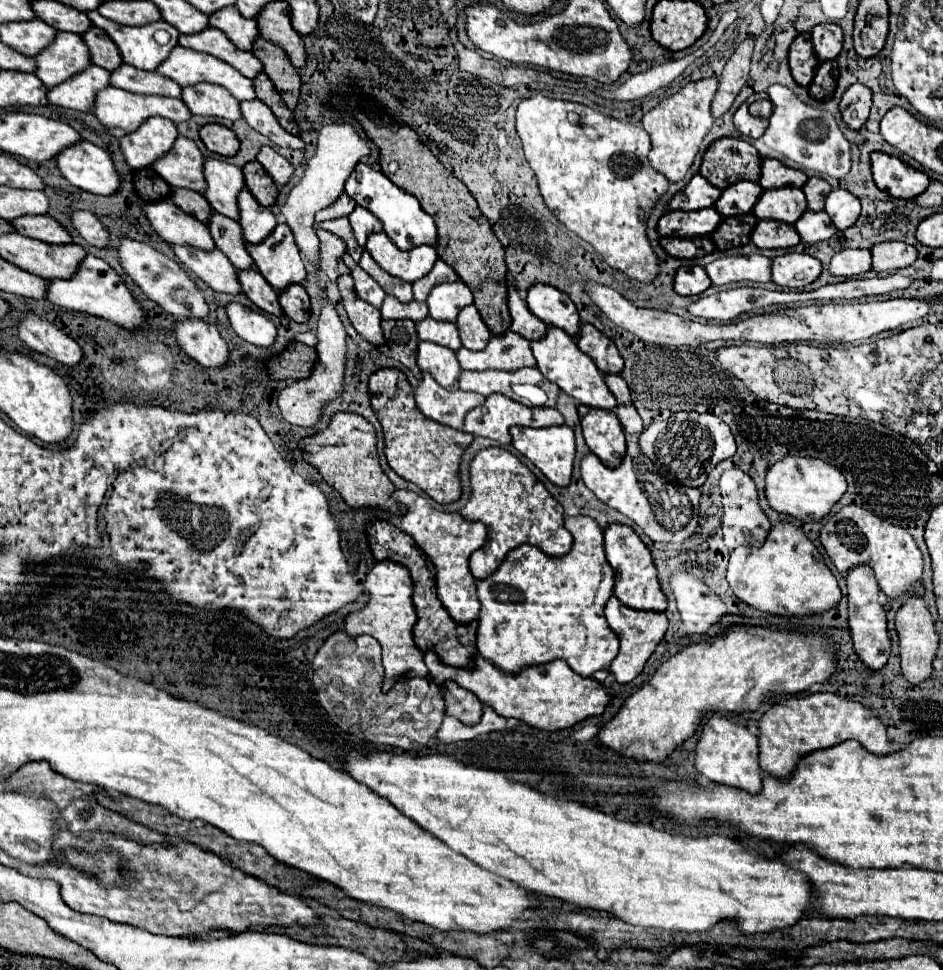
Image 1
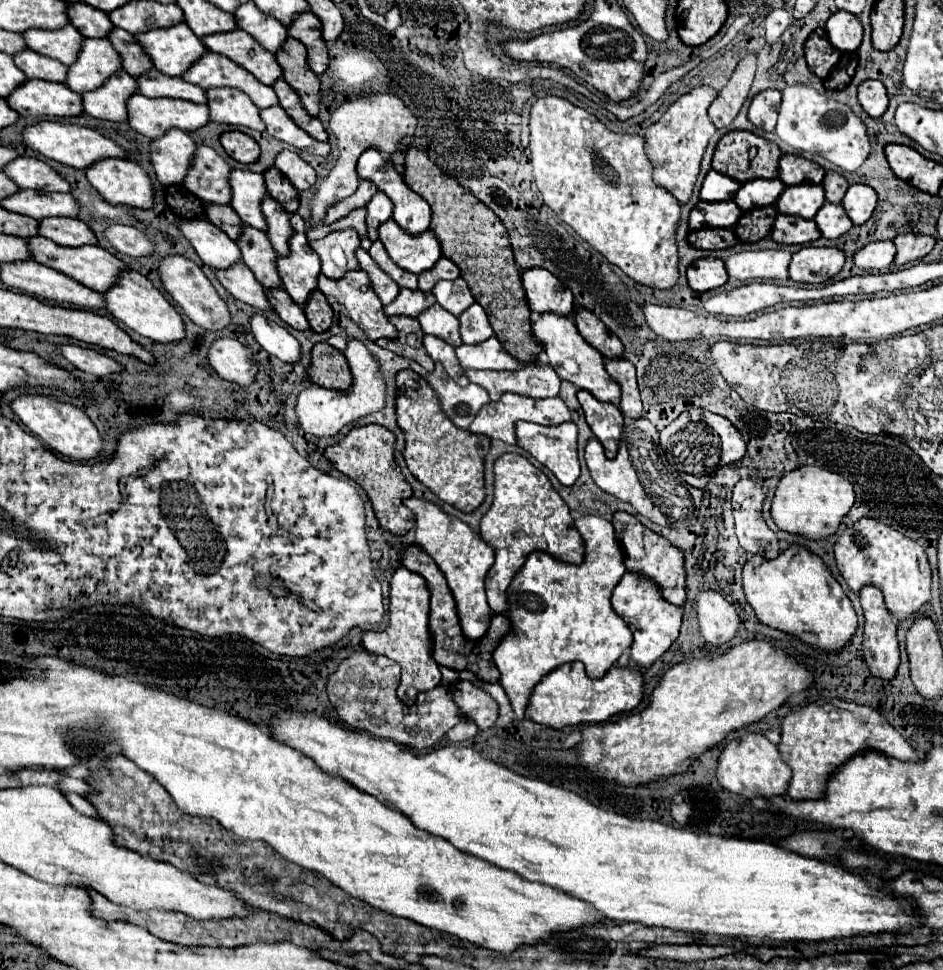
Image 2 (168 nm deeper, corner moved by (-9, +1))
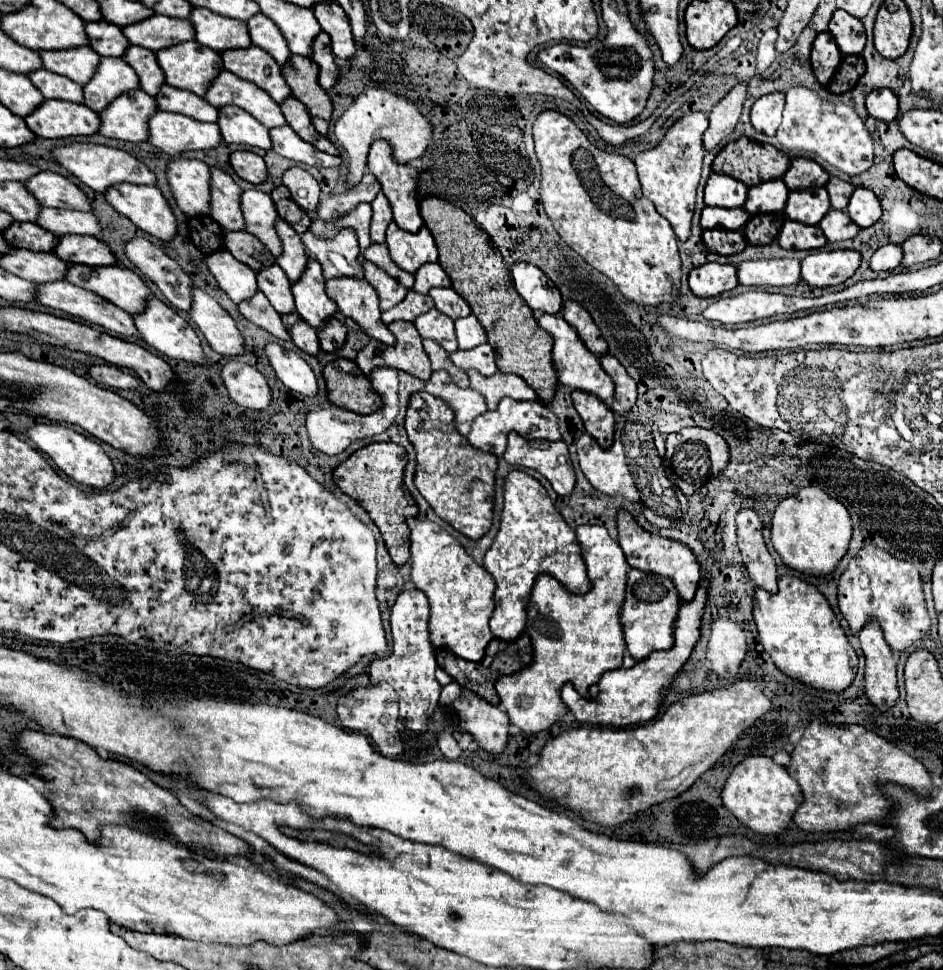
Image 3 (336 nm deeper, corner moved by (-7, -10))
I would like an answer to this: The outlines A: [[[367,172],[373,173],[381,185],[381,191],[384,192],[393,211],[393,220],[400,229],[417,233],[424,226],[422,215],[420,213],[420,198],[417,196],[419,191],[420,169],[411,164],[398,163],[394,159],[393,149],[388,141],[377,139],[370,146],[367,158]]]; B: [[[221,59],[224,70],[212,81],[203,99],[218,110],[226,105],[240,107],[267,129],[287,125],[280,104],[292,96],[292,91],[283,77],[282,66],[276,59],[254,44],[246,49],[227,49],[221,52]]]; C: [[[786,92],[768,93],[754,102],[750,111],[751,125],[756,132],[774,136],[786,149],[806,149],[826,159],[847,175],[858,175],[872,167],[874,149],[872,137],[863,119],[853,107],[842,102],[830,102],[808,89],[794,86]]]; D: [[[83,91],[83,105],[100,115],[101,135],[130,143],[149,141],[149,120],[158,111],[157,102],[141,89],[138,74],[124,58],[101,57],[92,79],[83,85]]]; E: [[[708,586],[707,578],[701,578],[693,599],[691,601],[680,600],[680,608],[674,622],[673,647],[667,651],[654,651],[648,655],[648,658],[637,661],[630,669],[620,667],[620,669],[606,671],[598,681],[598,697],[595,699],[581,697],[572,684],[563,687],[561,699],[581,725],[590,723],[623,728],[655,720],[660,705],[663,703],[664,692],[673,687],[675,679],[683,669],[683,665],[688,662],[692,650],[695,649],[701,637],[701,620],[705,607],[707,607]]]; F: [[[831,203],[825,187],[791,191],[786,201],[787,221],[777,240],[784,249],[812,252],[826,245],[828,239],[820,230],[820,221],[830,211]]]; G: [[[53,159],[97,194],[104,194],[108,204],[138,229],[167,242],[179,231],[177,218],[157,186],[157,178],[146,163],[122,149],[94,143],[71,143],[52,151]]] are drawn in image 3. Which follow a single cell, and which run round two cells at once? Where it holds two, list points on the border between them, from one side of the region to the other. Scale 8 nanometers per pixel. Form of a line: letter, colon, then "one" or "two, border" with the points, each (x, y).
A: one
B: two, border (224, 70), (253, 82), (279, 104)
C: two, border (785, 100), (782, 118), (775, 133)
D: two, border (140, 89), (129, 90), (116, 96), (99, 113)
E: one
F: two, border (787, 220), (791, 219), (806, 224), (818, 225)
G: two, border (156, 186), (120, 182), (110, 186), (104, 194)

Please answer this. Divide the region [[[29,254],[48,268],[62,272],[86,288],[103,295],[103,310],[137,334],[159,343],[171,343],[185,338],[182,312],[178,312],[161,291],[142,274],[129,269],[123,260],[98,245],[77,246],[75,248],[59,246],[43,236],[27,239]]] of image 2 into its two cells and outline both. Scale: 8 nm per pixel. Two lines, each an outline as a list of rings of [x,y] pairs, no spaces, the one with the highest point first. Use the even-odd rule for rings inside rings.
[[[39,235],[27,239],[27,245],[31,259],[48,266],[48,268],[53,268],[57,272],[62,272],[86,288],[101,294],[112,287],[120,272],[128,269],[123,260],[118,259],[117,256],[98,245],[77,246],[75,248],[59,246]]]
[[[133,269],[120,272],[112,287],[102,295],[103,310],[137,334],[159,343],[171,343],[185,338],[182,312],[178,312],[146,276]]]

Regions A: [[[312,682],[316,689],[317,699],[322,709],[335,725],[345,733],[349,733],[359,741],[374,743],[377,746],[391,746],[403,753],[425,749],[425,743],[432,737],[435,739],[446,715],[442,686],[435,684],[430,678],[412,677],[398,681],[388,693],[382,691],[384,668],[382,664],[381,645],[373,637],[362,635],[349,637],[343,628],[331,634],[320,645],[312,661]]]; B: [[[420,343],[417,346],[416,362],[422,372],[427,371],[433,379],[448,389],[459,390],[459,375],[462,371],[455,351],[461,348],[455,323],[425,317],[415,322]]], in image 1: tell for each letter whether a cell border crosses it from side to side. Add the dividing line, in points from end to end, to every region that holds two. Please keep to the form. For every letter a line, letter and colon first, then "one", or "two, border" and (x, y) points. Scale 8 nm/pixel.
A: one
B: two, border (420, 341), (436, 342), (454, 351)

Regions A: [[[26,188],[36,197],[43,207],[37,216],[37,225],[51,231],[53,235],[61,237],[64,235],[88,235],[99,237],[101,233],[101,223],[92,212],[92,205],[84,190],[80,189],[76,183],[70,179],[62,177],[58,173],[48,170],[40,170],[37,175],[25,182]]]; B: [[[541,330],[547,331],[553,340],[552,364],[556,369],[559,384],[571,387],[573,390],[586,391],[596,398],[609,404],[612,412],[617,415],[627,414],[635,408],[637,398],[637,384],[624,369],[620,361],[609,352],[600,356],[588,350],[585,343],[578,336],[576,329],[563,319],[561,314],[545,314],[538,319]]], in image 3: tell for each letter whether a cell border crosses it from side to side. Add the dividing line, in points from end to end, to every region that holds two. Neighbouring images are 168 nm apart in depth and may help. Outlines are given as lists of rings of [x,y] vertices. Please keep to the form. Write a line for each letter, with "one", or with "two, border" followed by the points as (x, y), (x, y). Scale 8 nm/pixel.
A: two, border (43, 206), (67, 208), (91, 212)
B: two, border (599, 358), (601, 368), (611, 379), (614, 387), (610, 404)

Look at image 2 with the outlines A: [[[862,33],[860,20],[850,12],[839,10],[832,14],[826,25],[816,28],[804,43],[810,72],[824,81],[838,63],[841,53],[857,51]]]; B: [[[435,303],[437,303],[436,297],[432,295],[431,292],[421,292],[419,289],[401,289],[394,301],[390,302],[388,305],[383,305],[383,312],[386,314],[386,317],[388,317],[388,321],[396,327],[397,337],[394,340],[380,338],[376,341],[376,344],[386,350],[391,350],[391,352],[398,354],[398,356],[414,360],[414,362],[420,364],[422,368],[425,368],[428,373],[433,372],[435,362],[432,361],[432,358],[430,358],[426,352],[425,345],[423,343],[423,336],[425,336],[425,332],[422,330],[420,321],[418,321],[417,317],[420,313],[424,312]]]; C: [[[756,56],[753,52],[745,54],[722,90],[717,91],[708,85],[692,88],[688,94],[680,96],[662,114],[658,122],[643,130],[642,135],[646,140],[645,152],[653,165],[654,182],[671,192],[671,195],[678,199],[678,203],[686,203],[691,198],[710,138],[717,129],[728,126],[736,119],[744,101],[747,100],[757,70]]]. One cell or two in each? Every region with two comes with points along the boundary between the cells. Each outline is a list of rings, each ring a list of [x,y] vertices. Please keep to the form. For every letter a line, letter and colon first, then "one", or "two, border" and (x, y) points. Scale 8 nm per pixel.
A: two, border (824, 27), (827, 40), (841, 52)
B: two, border (388, 317), (397, 314), (416, 318)
C: two, border (718, 91), (707, 107), (709, 120), (717, 128)

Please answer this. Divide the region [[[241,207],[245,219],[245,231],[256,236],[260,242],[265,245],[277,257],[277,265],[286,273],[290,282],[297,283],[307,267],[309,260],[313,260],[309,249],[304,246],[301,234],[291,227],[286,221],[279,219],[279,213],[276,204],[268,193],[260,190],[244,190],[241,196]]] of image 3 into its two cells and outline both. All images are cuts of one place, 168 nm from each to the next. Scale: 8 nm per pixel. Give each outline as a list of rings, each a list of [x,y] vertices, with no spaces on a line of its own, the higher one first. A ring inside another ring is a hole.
[[[255,189],[244,190],[241,207],[245,219],[245,231],[256,236],[274,257],[281,257],[283,247],[275,227],[279,213],[271,195]]]
[[[279,219],[275,225],[277,235],[281,239],[281,257],[277,257],[277,265],[286,273],[290,282],[297,283],[307,267],[309,260],[313,260],[309,249],[304,246],[301,234],[291,227],[286,221]]]

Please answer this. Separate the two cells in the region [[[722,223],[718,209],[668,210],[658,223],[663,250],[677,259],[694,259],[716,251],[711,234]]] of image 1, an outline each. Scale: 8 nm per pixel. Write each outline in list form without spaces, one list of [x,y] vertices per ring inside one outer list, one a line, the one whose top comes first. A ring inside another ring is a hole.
[[[715,206],[698,211],[668,210],[661,217],[657,232],[662,237],[710,236],[721,223],[722,216]]]
[[[712,236],[702,237],[662,237],[660,244],[663,250],[677,259],[694,259],[716,251]]]

